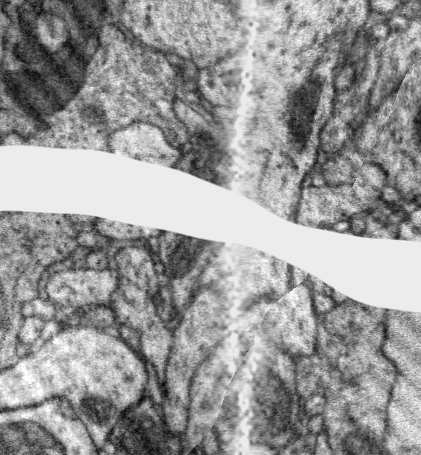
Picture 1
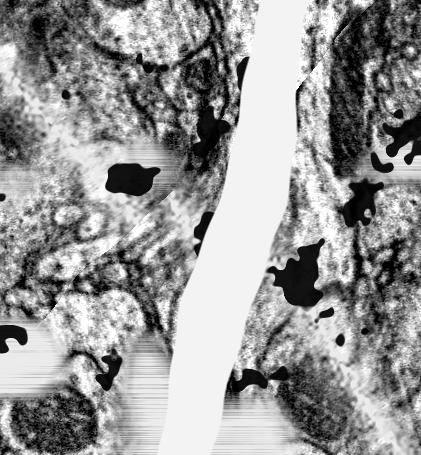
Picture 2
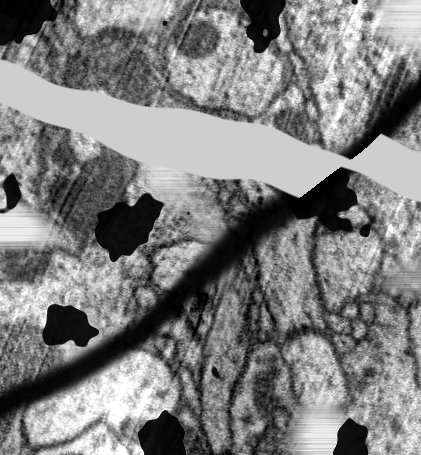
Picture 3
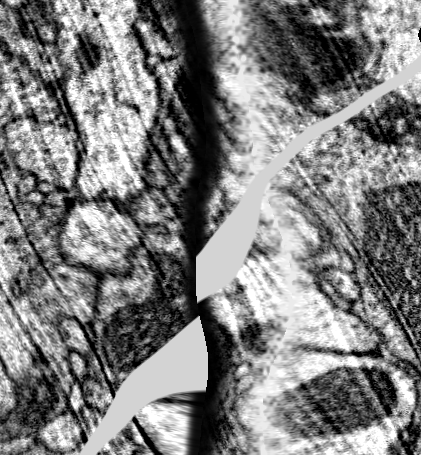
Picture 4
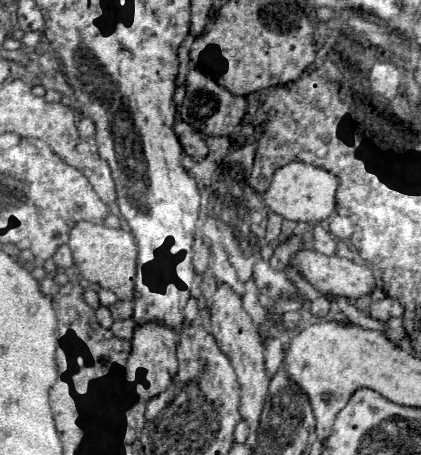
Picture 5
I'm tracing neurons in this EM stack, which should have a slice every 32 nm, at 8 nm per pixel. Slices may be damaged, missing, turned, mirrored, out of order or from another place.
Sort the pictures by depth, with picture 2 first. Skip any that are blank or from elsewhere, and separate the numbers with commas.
2, 5, 3, 1, 4

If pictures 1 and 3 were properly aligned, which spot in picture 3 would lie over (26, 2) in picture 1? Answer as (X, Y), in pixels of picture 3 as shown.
(66, 70)

